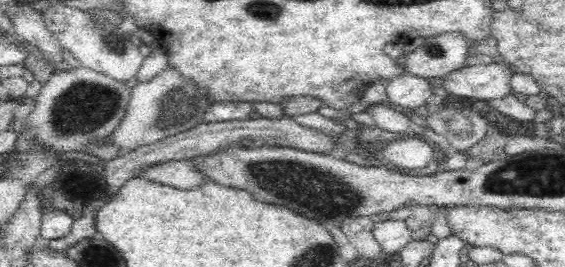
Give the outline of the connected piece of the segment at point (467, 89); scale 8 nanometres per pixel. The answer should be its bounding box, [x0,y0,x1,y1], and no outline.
[440,62,511,103]

